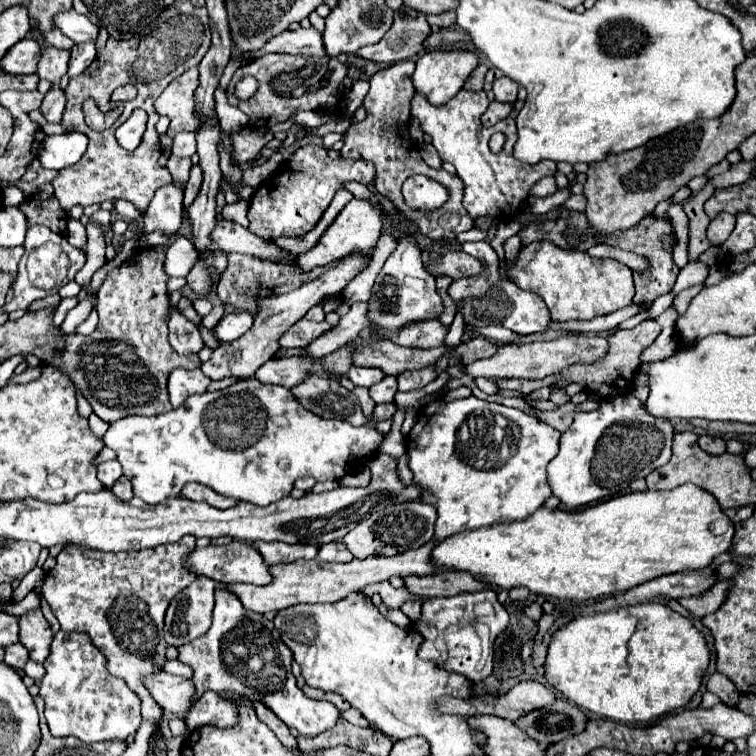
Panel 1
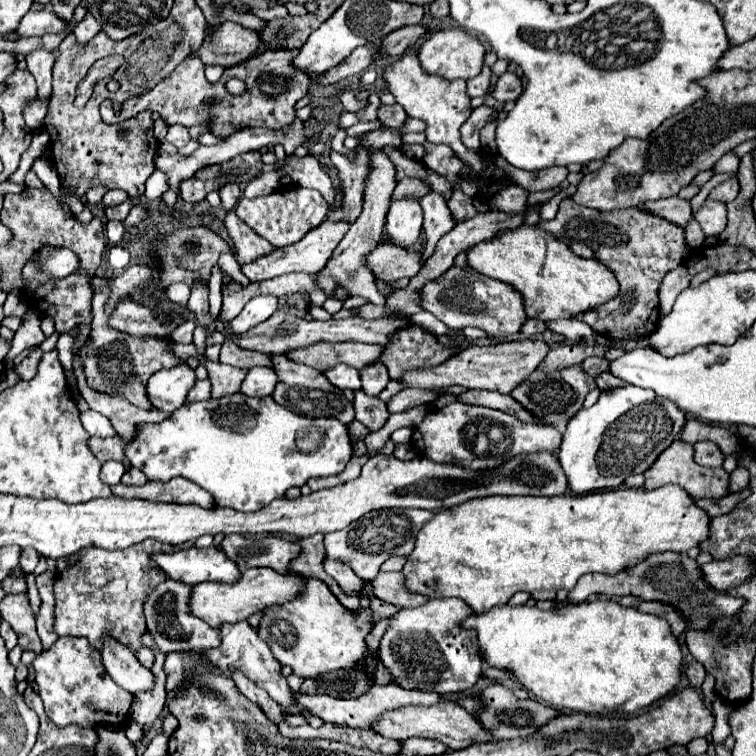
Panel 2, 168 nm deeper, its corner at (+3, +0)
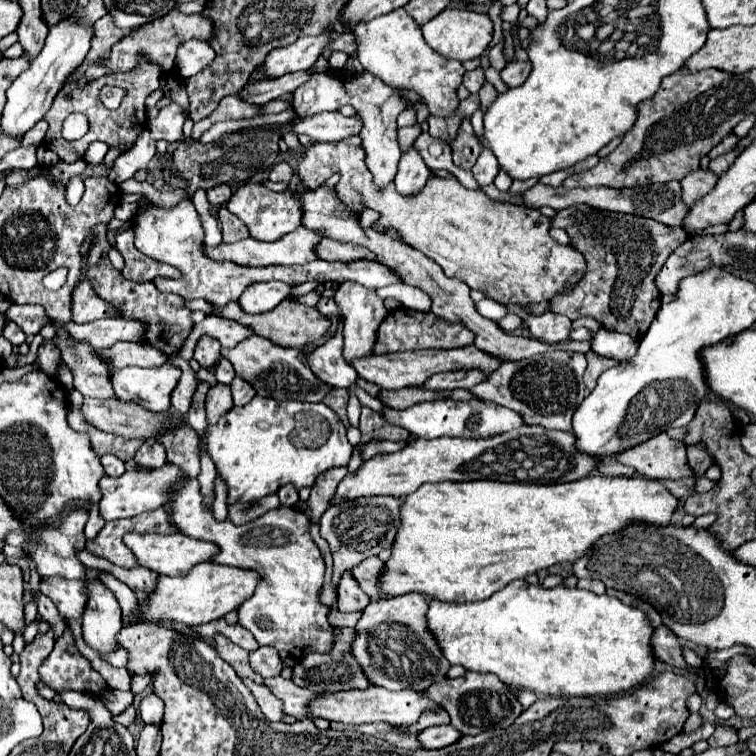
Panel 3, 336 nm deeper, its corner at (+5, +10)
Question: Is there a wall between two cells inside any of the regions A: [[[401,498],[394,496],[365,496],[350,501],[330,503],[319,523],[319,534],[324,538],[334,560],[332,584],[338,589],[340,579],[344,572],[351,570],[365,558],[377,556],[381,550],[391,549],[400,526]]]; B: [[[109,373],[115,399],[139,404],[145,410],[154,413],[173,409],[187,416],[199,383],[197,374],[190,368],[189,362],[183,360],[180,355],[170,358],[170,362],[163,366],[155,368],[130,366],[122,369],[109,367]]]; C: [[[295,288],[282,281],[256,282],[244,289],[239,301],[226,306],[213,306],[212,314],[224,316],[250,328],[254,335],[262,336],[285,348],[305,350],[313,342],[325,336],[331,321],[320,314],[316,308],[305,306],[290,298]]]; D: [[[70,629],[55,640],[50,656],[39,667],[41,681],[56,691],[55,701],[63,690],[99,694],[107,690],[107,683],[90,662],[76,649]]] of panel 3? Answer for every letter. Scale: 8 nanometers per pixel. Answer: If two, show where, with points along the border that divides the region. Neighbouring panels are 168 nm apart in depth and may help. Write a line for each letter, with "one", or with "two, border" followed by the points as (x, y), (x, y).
A: one
B: two, border (170, 362), (180, 370), (180, 376), (169, 396), (171, 408)
C: two, border (289, 298), (282, 299), (273, 308), (260, 313), (247, 313), (238, 304), (239, 301)
D: one

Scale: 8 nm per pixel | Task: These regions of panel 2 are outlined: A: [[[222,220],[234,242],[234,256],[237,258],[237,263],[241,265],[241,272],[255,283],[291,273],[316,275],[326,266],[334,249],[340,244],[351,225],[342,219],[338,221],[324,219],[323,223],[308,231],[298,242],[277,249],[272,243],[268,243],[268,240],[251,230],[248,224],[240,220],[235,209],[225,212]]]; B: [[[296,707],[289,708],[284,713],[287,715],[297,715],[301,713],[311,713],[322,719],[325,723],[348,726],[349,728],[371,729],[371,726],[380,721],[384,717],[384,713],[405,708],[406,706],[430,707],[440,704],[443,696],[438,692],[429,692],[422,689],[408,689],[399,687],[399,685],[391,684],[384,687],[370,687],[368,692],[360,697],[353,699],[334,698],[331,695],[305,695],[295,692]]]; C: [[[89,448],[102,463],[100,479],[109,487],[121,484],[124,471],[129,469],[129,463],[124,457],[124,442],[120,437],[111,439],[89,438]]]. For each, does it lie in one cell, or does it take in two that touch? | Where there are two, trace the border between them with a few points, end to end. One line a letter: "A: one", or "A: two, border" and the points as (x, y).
A: two, border (276, 249), (258, 257), (241, 265)
B: one
C: two, border (102, 463), (114, 459), (119, 460), (127, 468)

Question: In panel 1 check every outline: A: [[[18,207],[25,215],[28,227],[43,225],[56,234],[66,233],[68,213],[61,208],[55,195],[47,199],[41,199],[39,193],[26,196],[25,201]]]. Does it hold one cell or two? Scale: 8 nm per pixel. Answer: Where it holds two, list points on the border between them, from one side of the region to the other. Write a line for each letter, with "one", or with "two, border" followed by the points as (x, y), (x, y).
A: one

